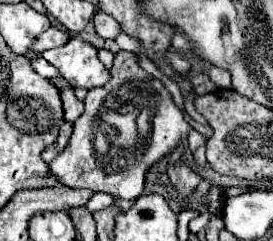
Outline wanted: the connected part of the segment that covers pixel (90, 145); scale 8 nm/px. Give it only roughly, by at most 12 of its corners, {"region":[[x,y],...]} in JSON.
{"region":[[116,54],[68,146],[68,188],[136,200],[190,132],[164,84]]}

